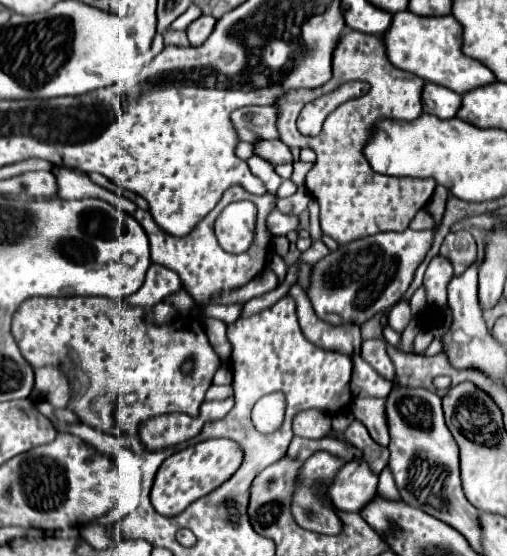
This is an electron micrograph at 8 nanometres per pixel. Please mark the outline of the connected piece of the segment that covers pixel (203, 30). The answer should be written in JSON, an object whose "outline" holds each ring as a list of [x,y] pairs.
{"outline":[[[201,16],[197,18],[189,28],[187,28],[187,36],[191,46],[201,46],[205,42],[205,38],[209,38],[209,32],[213,32],[213,24],[217,20],[213,16]]]}

